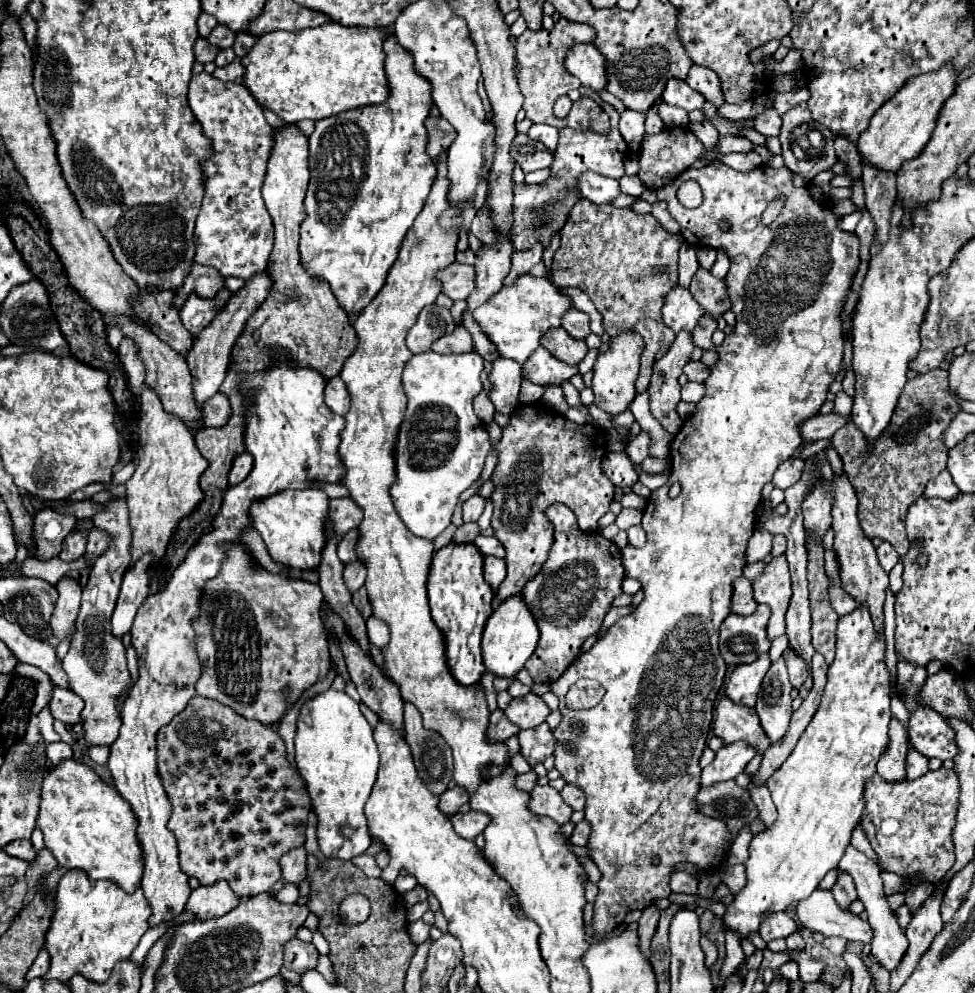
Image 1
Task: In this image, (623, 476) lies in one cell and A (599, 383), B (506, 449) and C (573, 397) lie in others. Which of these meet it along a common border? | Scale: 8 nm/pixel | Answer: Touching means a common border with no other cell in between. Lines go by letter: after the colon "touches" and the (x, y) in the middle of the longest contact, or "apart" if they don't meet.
A: apart
B: touches (604, 472)
C: apart

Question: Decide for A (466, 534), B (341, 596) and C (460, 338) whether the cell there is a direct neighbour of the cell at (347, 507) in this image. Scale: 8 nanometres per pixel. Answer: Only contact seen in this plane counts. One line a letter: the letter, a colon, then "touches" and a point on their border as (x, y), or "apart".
A: apart
B: touches (333, 530)
C: apart

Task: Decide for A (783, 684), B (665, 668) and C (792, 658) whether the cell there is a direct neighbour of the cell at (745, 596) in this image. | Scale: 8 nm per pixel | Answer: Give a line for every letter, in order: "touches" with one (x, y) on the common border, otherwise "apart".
A: apart
B: touches (732, 592)
C: apart

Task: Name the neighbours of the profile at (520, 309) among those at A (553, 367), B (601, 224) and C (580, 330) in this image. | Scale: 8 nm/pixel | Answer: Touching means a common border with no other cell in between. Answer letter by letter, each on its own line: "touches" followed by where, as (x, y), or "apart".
A: touches (529, 355)
B: touches (552, 282)
C: touches (564, 314)

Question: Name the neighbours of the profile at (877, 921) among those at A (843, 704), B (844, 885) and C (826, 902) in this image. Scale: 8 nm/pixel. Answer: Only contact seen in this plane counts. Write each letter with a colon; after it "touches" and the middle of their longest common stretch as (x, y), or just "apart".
A: touches (843, 855)
B: touches (851, 878)
C: touches (871, 931)

